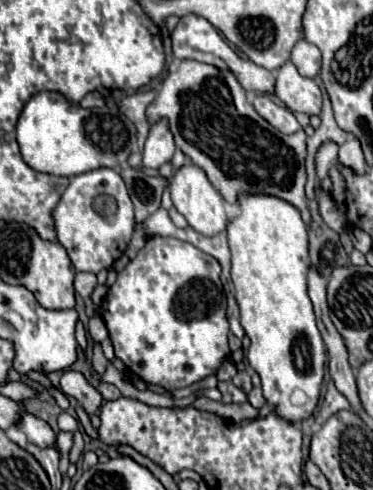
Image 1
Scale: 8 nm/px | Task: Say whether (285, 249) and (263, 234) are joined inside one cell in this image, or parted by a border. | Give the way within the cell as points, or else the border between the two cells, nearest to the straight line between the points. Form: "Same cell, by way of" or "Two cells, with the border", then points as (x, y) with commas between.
Same cell, by way of (273, 246)

